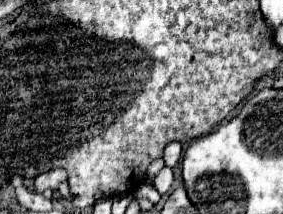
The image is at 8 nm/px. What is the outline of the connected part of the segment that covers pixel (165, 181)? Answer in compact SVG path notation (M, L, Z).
M164 167L164 169L158 173L158 177L156 177L156 181L154 181L154 187L156 187L156 191L158 191L160 195L164 195L164 193L170 189L170 185L172 185L172 169L170 169L170 167Z

